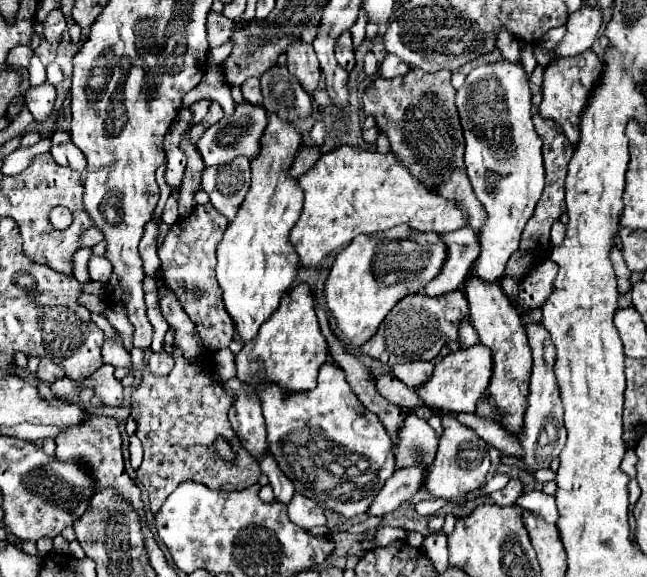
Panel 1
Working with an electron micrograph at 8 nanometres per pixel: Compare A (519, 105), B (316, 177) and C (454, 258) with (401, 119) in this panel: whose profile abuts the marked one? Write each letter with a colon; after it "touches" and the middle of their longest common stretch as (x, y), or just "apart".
A: touches (465, 165)
B: touches (429, 188)
C: touches (472, 227)

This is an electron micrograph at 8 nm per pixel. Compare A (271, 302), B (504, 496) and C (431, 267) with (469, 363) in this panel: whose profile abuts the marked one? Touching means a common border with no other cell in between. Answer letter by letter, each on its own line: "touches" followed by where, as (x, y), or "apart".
A: apart
B: apart
C: apart

